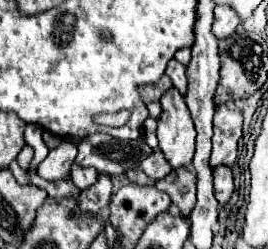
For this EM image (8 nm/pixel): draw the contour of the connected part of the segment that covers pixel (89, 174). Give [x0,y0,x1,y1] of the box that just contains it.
[71,163,99,189]

